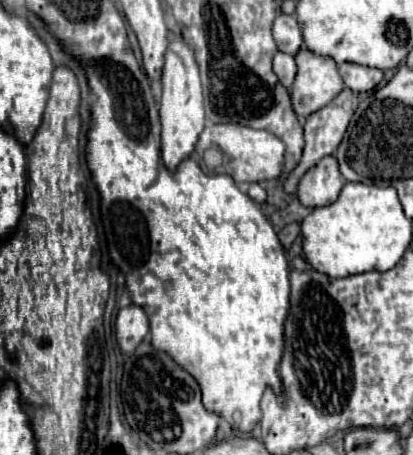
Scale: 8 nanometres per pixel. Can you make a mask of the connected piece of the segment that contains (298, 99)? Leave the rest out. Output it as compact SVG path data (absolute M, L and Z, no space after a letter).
M304 47L296 55L296 65L298 75L290 95L294 113L304 121L314 111L326 107L344 89L344 83L336 71L334 59L318 57Z

